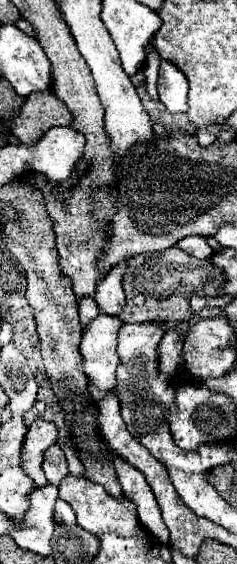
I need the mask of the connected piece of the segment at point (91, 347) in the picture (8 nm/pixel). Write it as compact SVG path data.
M99 314L83 330L83 370L87 378L105 392L111 392L115 386L115 368L119 364L115 354L115 342L121 324L123 322L117 316Z

